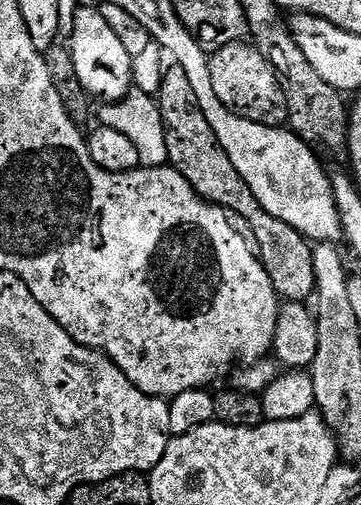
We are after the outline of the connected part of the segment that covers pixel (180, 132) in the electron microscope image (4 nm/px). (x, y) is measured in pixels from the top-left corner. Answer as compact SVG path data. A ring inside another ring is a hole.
M173 64L164 71L159 105L162 120L165 122L168 165L177 170L192 184L195 192L207 202L216 206L232 208L237 198L233 193L242 189L243 183L239 172L231 164L227 152L217 143L211 124L207 124L207 116L199 108L195 92L191 90L191 80L187 80L184 66Z

